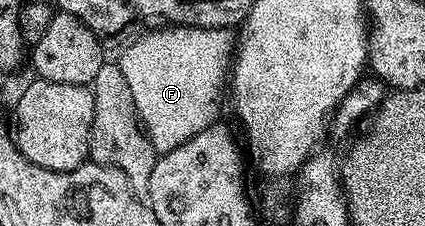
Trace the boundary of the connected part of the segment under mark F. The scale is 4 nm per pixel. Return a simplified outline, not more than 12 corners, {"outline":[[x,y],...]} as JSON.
{"outline":[[167,26],[120,57],[159,155],[215,125],[229,29]]}

